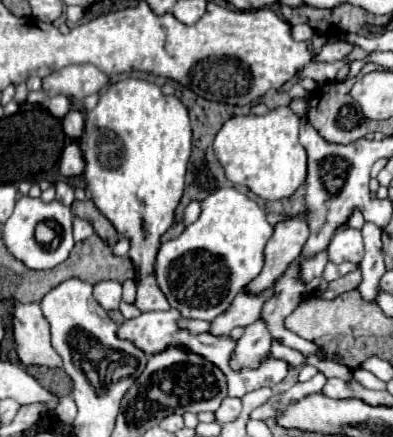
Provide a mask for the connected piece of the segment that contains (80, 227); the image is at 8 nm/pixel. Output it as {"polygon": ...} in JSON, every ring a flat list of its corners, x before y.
{"polygon":[[75,218,73,220,73,236,75,236,75,242,87,240,91,234,93,234,93,226,87,220,83,220,83,218]]}

